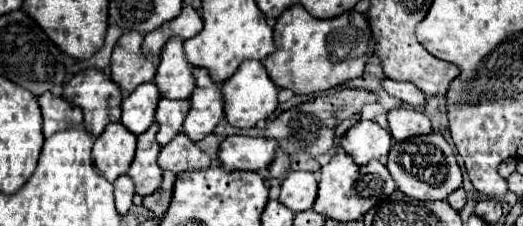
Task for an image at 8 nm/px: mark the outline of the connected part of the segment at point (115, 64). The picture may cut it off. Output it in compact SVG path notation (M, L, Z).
M125 32L111 56L111 80L119 84L123 94L131 94L137 86L151 82L159 66L159 56L143 56L143 36L139 32Z

